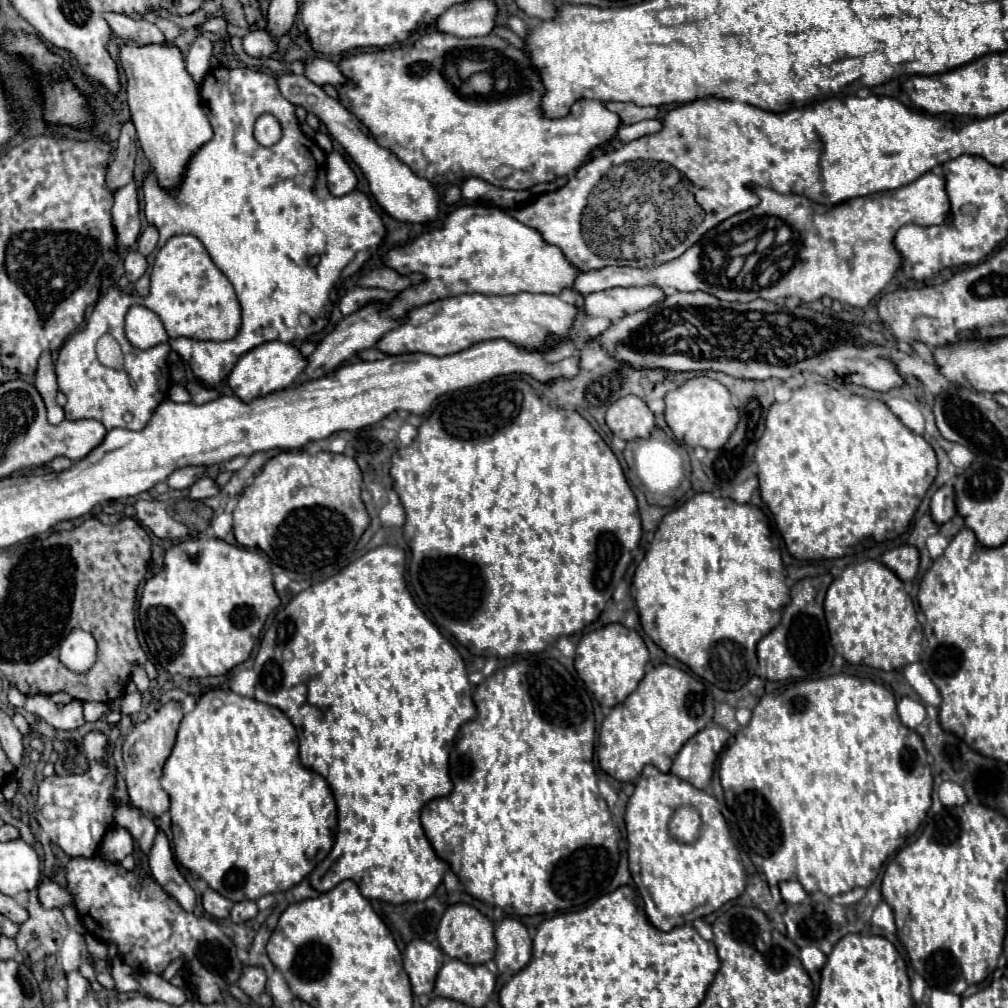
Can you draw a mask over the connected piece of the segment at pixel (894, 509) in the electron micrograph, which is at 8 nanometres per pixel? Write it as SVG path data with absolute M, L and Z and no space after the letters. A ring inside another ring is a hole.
M818 383L792 391L786 403L774 403L766 417L766 429L756 443L760 495L774 515L788 551L802 561L844 557L846 549L865 540L881 543L909 529L912 517L936 477L936 453L932 445L908 429L886 403L844 395Z

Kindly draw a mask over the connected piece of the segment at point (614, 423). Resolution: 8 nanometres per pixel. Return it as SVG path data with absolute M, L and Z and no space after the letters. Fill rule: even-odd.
M626 395L608 407L606 425L624 441L650 437L650 431L654 429L654 413L640 397Z

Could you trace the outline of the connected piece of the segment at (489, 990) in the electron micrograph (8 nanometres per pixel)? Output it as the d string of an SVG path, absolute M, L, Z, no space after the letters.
M450 959L438 971L434 995L456 999L474 1007L484 1007L494 993L494 987L496 977L484 965L468 965L464 961Z

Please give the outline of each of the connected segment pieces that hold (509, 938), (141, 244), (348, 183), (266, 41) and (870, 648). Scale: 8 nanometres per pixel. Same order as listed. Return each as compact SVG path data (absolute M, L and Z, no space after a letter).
M502 919L496 927L496 955L494 961L502 975L514 975L528 965L532 957L532 939L528 929L518 919Z
M150 225L150 227L146 227L144 233L138 237L138 251L140 251L142 255L148 255L148 253L154 251L156 243L158 243L158 231Z
M340 153L328 155L328 189L332 195L340 197L356 189L356 175Z
M252 29L252 31L242 39L242 45L244 45L244 51L246 51L250 57L258 57L258 59L268 57L268 55L276 49L274 39L272 39L272 37L268 35L268 31L264 31L264 29Z
M866 559L848 565L828 587L824 611L830 641L848 663L892 671L920 659L924 633L916 619L914 603L896 573L880 561Z

